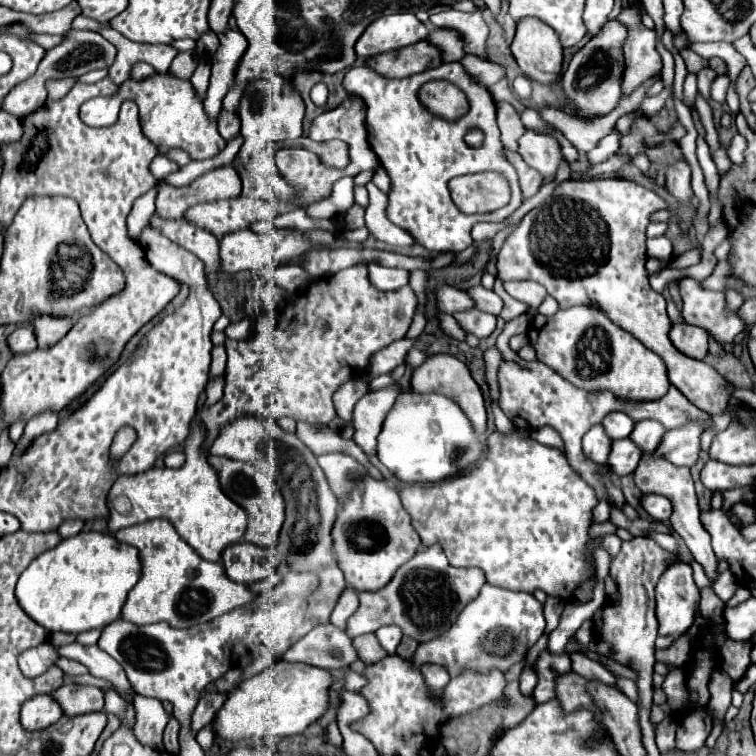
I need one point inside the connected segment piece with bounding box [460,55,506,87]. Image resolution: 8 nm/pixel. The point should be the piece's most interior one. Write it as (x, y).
(487, 73)

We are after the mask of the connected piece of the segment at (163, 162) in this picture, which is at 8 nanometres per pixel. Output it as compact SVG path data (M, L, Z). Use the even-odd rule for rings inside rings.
M156 155L150 163L150 173L154 175L156 181L162 181L168 173L178 171L178 165L174 161L170 161L166 155Z

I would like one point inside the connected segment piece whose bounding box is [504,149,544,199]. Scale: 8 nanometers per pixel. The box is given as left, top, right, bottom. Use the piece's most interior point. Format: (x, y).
(530, 180)

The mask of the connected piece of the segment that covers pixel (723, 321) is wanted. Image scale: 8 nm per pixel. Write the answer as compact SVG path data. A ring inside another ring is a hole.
M686 277L680 281L680 295L684 322L706 329L720 345L732 343L744 329L744 321L738 311L726 309L724 293L704 289L700 281Z

